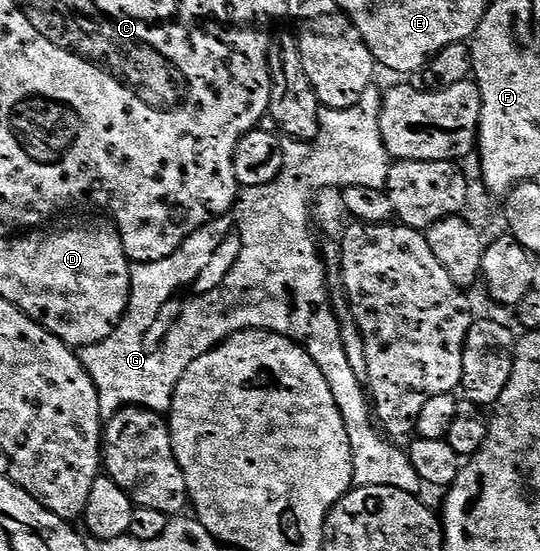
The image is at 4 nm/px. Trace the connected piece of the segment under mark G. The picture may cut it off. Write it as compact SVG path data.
M373 83L368 89L364 89L362 94L362 101L354 107L349 107L347 110L332 110L328 107L321 106L318 113L319 119L319 133L315 141L300 141L293 139L290 136L283 136L276 145L276 149L280 159L284 159L285 171L282 177L273 181L267 182L265 185L256 185L243 192L241 198L235 202L235 207L227 215L207 223L199 231L194 231L189 238L185 239L180 249L170 255L168 258L162 259L160 262L145 263L135 266L131 270L131 286L129 305L123 314L121 322L118 323L117 329L106 338L103 342L93 343L91 346L86 346L79 350L79 359L85 367L85 371L89 373L94 387L98 391L99 404L109 409L120 409L124 406L140 406L146 410L157 411L159 413L169 412L171 401L174 399L174 391L176 385L179 383L180 377L183 376L188 365L193 360L199 358L204 352L208 352L214 346L218 346L227 336L234 335L238 331L255 330L255 331L271 331L274 335L284 335L287 339L293 339L295 343L303 344L309 354L316 361L316 365L324 373L324 377L328 381L328 385L332 389L334 399L338 403L338 411L342 414L342 425L344 428L345 438L350 438L350 447L354 450L352 462L354 464L354 483L371 487L372 485L384 485L392 489L400 489L409 495L418 495L423 490L424 484L421 477L418 476L418 471L412 465L409 454L405 450L402 451L394 443L389 443L388 440L382 439L382 435L377 431L375 420L372 418L372 407L368 402L368 392L364 386L363 380L354 372L354 367L350 364L350 359L346 356L345 349L340 345L340 329L338 323L329 307L328 295L326 293L326 269L318 255L316 243L310 231L310 223L308 221L308 213L310 217L310 207L308 211L308 197L315 192L317 187L325 184L324 177L340 177L344 183L353 182L355 179L370 179L366 177L378 177L384 179L389 171L390 158L386 147L383 145L382 134L378 123L379 113L382 112L382 96L384 94L383 88L379 84Z

